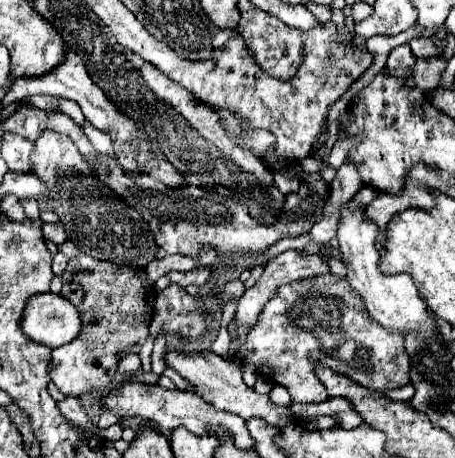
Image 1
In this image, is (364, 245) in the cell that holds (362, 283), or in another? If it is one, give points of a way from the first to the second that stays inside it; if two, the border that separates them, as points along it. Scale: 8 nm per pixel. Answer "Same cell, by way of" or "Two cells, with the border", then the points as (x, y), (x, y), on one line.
Same cell, by way of (360, 271)

